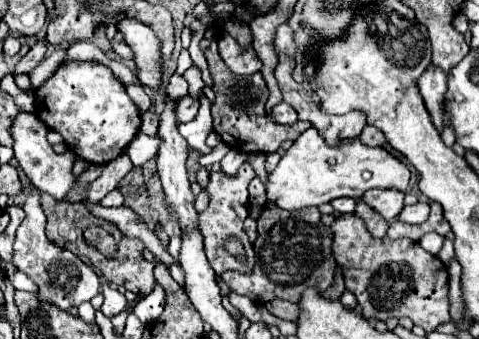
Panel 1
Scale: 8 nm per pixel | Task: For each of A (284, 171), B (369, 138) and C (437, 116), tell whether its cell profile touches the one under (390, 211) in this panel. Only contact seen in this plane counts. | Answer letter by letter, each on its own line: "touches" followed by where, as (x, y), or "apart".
A: touches (381, 188)
B: apart
C: apart

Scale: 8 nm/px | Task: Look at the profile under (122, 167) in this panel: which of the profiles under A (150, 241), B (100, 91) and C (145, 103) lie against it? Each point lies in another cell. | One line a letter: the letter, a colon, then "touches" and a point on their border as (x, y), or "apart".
A: touches (92, 202)
B: touches (114, 158)
C: apart

